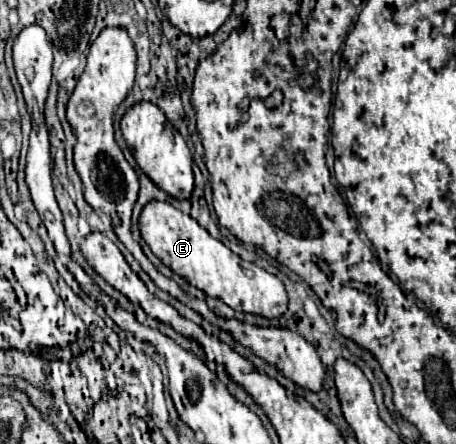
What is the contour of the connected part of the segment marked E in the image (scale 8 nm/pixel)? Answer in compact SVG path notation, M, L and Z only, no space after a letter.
M150 201L140 215L140 233L148 243L152 253L170 267L176 275L184 277L190 285L204 291L208 297L224 301L234 311L254 313L266 319L280 317L288 307L288 297L282 281L254 263L242 261L226 245L214 239L204 227L198 225L192 217L184 215L170 203Z

